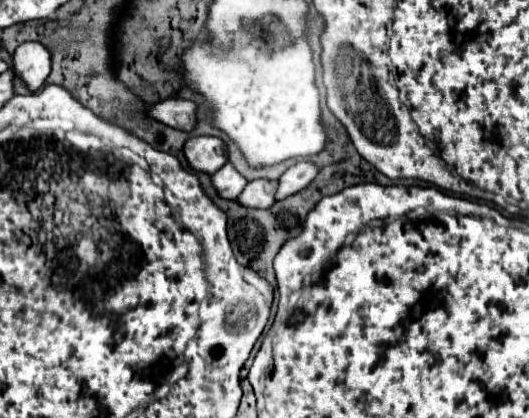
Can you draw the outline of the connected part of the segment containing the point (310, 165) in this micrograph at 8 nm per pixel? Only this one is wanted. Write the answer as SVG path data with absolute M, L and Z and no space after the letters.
M297 162L291 168L287 168L287 172L279 178L279 188L277 188L277 200L283 200L299 190L303 190L315 176L317 176L319 168L315 162Z

